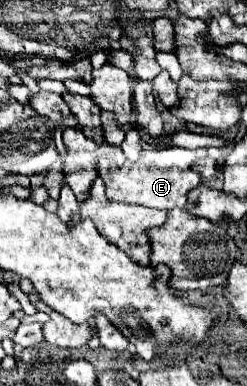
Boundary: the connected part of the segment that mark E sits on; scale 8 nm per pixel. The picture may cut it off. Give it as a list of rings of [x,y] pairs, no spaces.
[[[163,146],[163,166],[150,165],[144,167],[140,162],[126,162],[124,166],[112,168],[106,160],[98,162],[98,174],[106,184],[108,198],[122,198],[122,204],[140,204],[148,208],[184,208],[188,190],[202,184],[202,176],[191,170],[187,163],[185,148]]]

